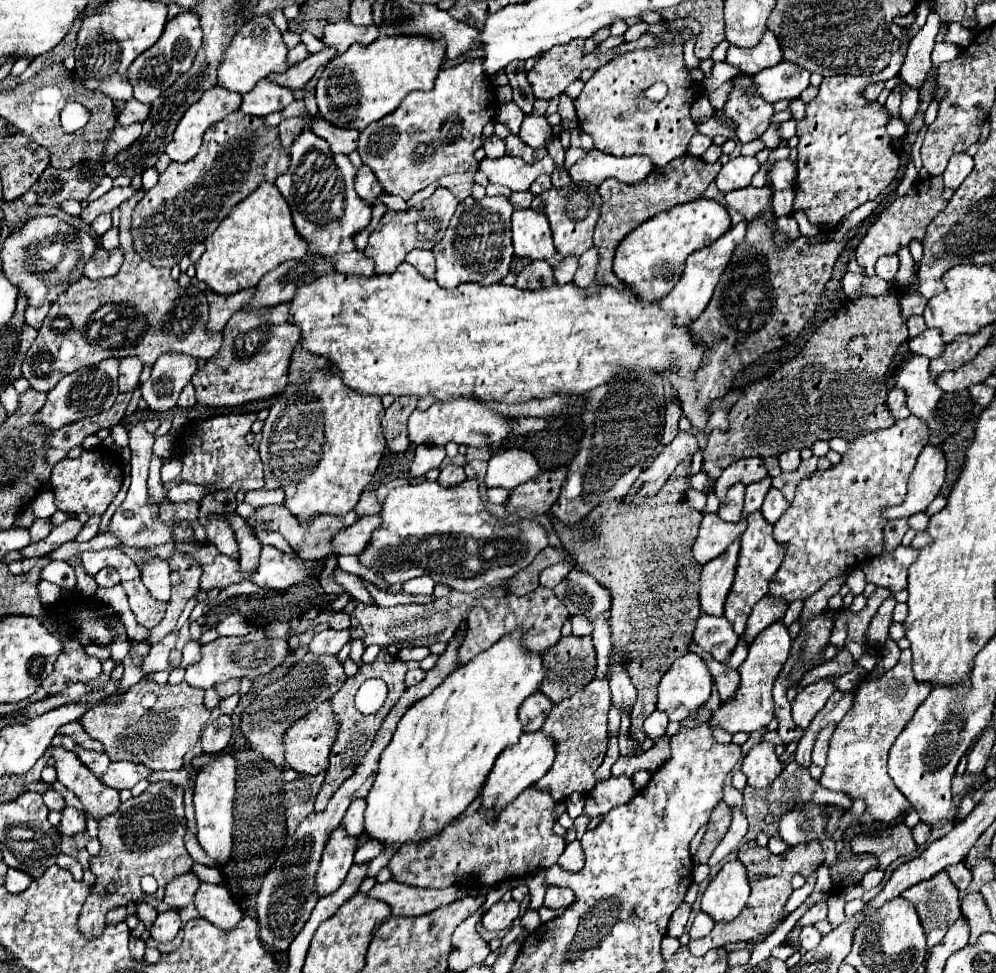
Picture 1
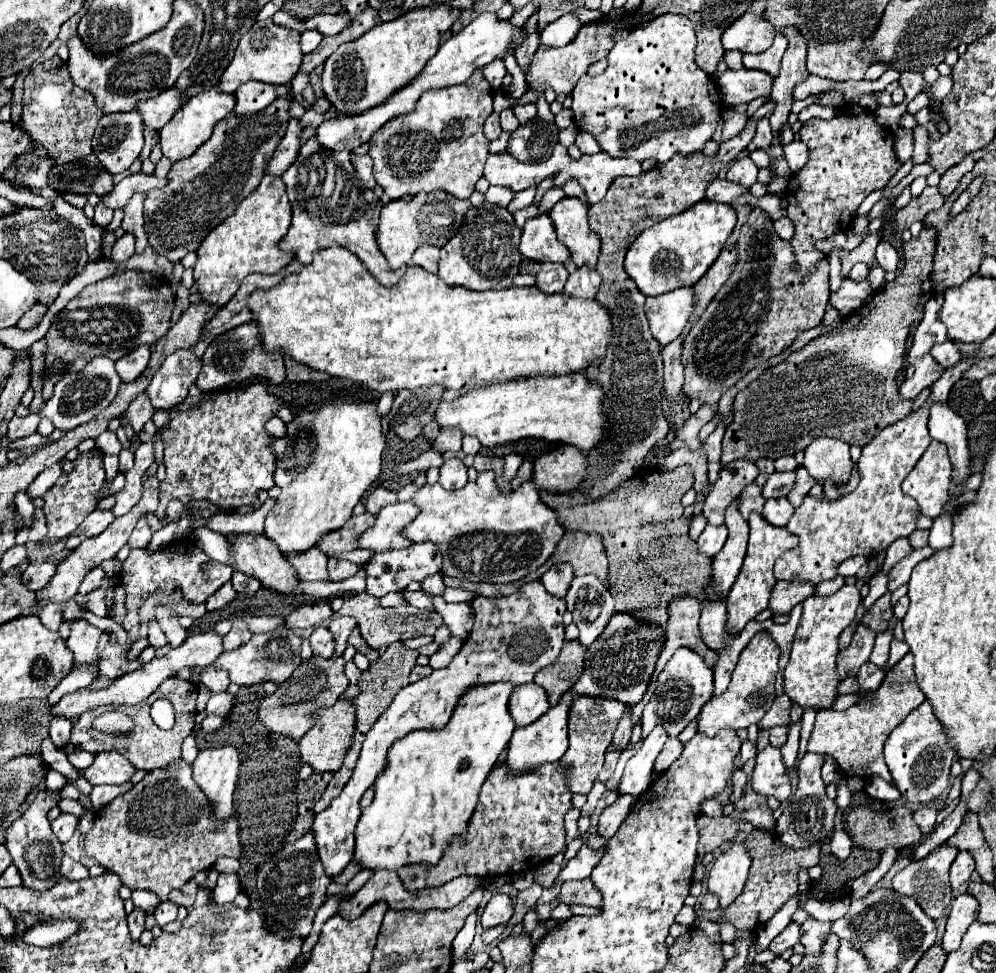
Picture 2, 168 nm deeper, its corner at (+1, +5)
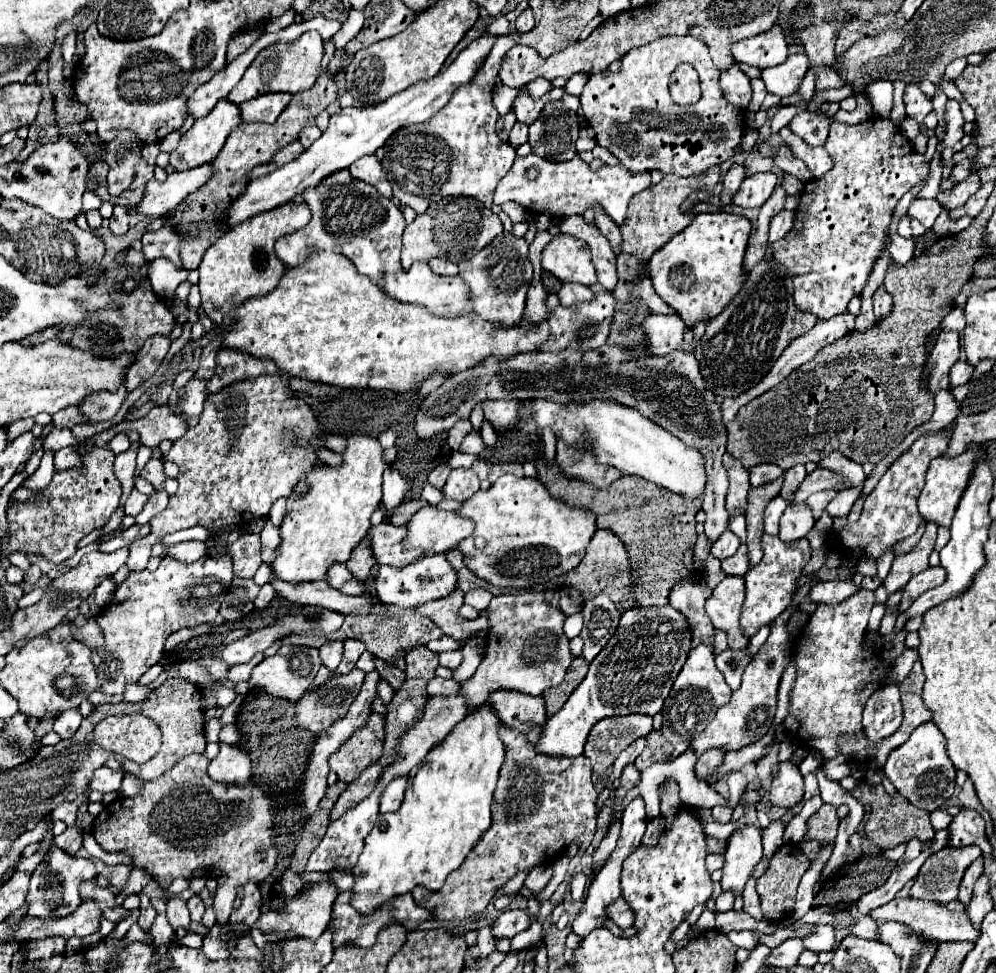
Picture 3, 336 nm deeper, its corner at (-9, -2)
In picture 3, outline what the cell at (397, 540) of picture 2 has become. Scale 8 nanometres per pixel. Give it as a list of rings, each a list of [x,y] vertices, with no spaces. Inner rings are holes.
[[[426,505],[406,523],[402,547],[422,553],[446,553],[454,549],[462,537],[470,535],[470,531],[474,531],[474,523],[470,523],[470,519]]]

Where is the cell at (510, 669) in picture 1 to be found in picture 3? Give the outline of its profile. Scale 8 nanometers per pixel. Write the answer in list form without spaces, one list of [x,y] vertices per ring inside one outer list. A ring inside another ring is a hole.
[[[486,703],[462,719],[452,733],[430,749],[426,759],[416,767],[410,787],[404,793],[404,801],[398,811],[382,813],[374,829],[364,839],[364,851],[354,867],[352,875],[356,883],[352,887],[352,905],[360,913],[372,913],[382,903],[396,895],[410,893],[416,885],[424,885],[430,891],[438,891],[454,869],[462,865],[466,855],[478,845],[482,835],[490,829],[490,803],[496,787],[498,771],[504,763],[506,747],[500,741],[500,729],[504,727],[496,709]]]

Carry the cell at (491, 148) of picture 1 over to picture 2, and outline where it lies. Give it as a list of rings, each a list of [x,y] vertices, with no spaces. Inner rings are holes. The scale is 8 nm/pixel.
[[[490,114],[484,122],[484,134],[488,140],[496,140],[500,136],[502,128],[500,128],[500,116],[498,114]]]

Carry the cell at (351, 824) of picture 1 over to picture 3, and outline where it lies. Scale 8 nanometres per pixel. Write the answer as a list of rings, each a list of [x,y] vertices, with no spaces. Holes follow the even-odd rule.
[[[406,777],[402,779],[394,779],[386,791],[382,793],[380,797],[380,813],[390,813],[390,811],[396,811],[402,803],[402,795],[404,795],[404,789],[406,789]]]

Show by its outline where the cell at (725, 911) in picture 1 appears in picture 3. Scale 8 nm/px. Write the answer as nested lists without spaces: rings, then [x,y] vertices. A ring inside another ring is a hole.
[[[744,825],[728,839],[724,857],[722,889],[732,891],[738,897],[762,859],[762,833],[754,825]]]

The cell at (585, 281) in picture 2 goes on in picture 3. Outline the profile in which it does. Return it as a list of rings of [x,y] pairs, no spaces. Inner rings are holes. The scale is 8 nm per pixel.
[[[610,291],[596,293],[592,301],[584,301],[578,307],[558,307],[554,315],[556,321],[550,321],[552,327],[552,337],[544,343],[542,351],[560,351],[560,349],[576,349],[576,351],[588,351],[588,349],[598,349],[606,343],[608,337],[608,327],[612,321],[616,309],[616,297]]]

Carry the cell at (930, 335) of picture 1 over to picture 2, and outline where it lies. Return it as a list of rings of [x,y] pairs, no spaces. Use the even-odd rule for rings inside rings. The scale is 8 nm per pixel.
[[[946,340],[944,344],[938,344],[930,350],[930,354],[936,358],[938,364],[942,364],[944,368],[950,368],[950,366],[956,366],[960,360],[962,360],[962,354],[960,350],[954,346],[954,342]]]

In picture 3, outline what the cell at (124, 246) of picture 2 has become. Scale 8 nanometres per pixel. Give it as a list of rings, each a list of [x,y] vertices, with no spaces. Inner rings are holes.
[[[164,225],[162,229],[154,233],[144,233],[142,237],[142,255],[146,261],[154,261],[158,257],[170,259],[176,267],[182,267],[178,257],[178,237],[170,225]]]

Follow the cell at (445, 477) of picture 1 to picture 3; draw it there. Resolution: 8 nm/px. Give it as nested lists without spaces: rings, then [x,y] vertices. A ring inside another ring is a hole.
[[[454,469],[444,485],[444,495],[454,501],[466,501],[470,499],[480,487],[480,481],[472,469]]]

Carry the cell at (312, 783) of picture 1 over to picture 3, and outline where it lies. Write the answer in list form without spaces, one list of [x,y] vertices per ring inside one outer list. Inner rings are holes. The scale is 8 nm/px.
[[[342,781],[330,785],[330,787],[326,789],[326,795],[322,797],[322,801],[320,801],[320,805],[318,805],[318,811],[304,823],[302,839],[300,839],[300,843],[296,845],[296,851],[294,851],[292,861],[290,861],[290,867],[292,867],[296,873],[302,873],[302,871],[304,871],[310,853],[314,851],[314,847],[320,843],[322,835],[326,833],[330,809],[332,809],[332,805],[336,803],[338,795],[340,795],[344,789],[346,789],[346,783],[342,783]]]

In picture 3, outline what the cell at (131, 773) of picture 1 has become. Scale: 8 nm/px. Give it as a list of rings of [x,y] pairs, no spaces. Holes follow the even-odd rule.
[[[100,767],[94,771],[94,777],[90,781],[90,789],[100,791],[100,793],[108,793],[108,791],[118,791],[124,779],[124,771],[120,769],[108,769],[108,767]]]

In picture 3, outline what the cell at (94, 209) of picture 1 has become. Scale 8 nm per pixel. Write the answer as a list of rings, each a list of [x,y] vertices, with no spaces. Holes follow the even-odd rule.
[[[202,165],[184,173],[172,173],[164,183],[158,179],[150,179],[144,185],[142,201],[134,207],[134,211],[144,217],[162,217],[168,209],[176,207],[190,191],[196,191],[210,175],[212,167]]]

